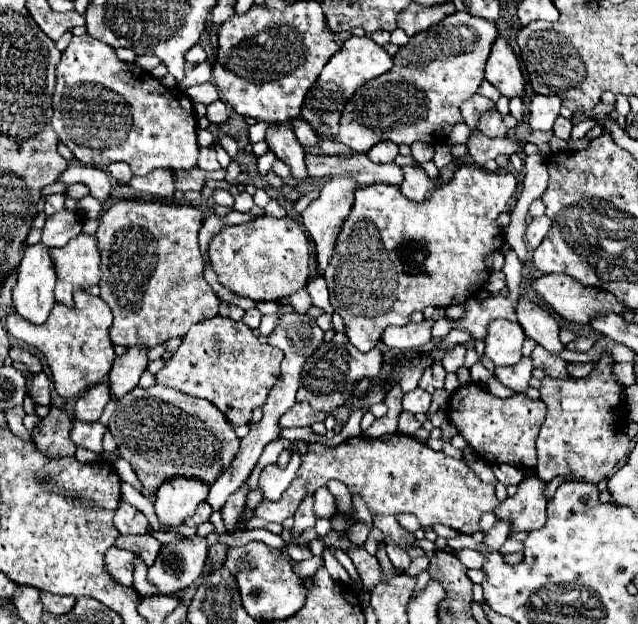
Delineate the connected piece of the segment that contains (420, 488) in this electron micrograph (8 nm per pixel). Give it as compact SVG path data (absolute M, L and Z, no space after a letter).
M390 433L376 439L360 435L336 447L310 443L308 453L302 455L298 472L298 477L292 481L282 499L276 503L262 503L256 509L256 517L284 523L294 517L294 509L300 507L304 497L314 495L330 479L342 481L352 495L360 495L370 513L394 517L414 513L424 529L428 525L442 523L458 533L476 533L480 515L498 507L494 485L482 483L464 461L452 459L442 451L432 451L428 445L402 433Z

